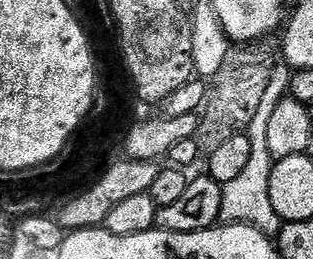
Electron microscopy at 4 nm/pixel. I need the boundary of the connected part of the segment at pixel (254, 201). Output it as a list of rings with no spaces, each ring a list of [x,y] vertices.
[[[274,60],[269,85],[253,120],[246,129],[248,139],[251,141],[251,154],[248,155],[246,170],[234,182],[222,186],[224,193],[220,207],[220,222],[222,224],[253,225],[270,239],[275,239],[281,233],[283,222],[271,204],[270,177],[275,162],[268,150],[268,121],[271,120],[275,108],[288,96],[292,86],[292,74],[293,69],[288,61]]]

